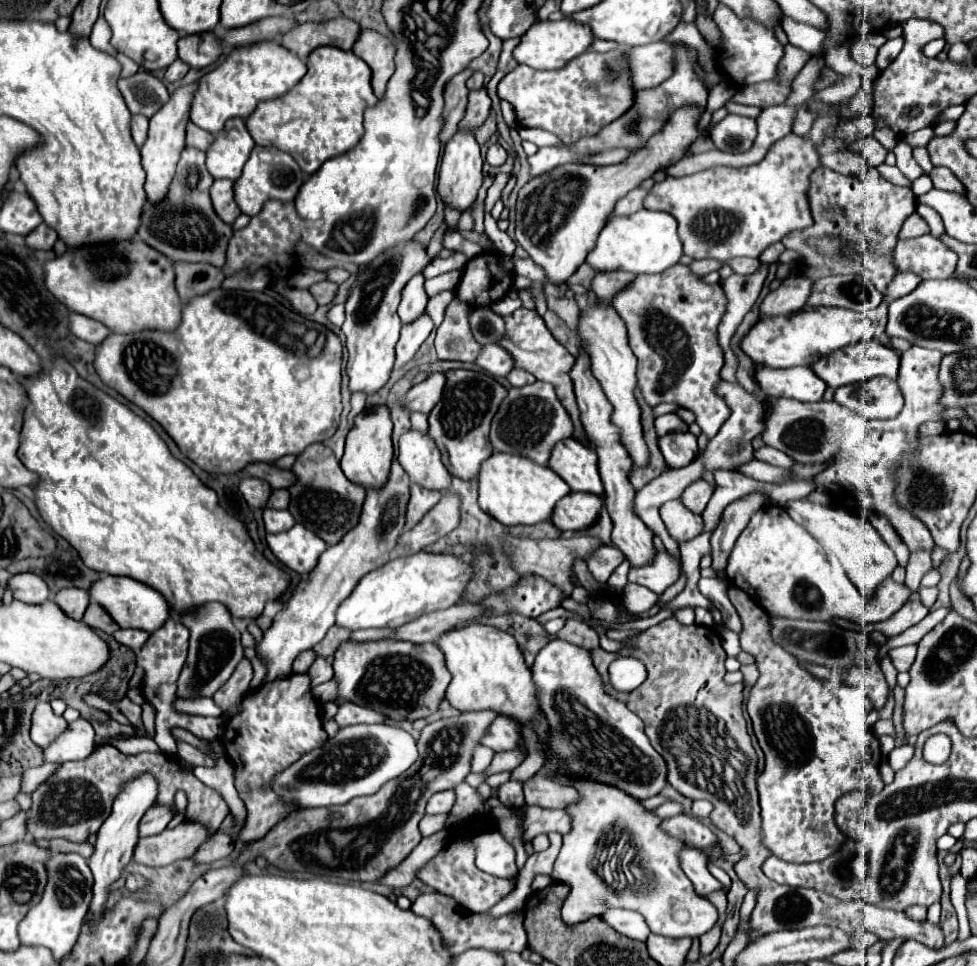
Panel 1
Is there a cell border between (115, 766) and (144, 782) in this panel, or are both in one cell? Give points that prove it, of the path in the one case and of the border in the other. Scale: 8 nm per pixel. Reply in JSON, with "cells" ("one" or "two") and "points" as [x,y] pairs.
{"cells":"two","points":[[97,834],[107,815],[110,815],[115,795],[118,795],[123,783],[137,775],[139,771],[150,771],[158,779],[157,803]]}

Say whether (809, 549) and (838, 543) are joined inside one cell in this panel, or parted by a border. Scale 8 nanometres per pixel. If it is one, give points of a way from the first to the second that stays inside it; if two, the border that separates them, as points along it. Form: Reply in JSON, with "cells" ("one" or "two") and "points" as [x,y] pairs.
{"cells":"two","points":[[806,530],[810,531],[810,534],[816,538],[828,554],[834,552],[842,563]]}

